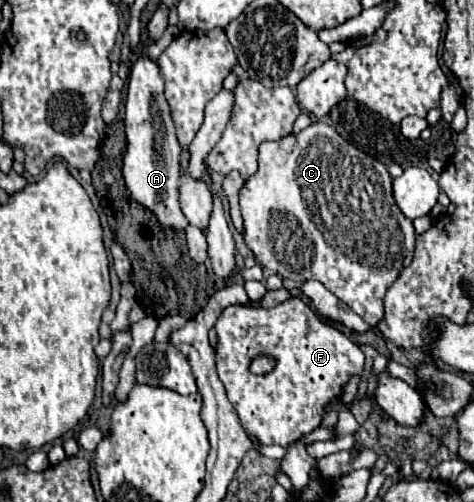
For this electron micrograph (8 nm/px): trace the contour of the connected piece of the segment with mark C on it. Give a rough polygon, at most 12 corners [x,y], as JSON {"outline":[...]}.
{"outline":[[325,121],[261,143],[243,239],[371,327],[415,229]]}

